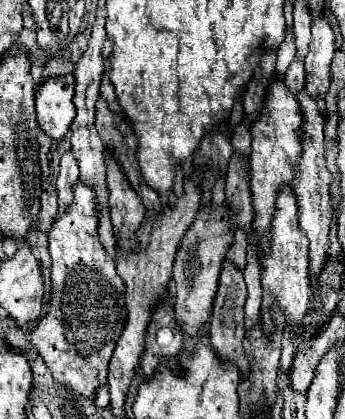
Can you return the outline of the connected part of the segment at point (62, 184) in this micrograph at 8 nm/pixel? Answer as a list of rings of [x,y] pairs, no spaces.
[[[65,152],[61,158],[61,172],[57,178],[57,194],[59,194],[61,212],[65,212],[71,206],[75,182],[79,182],[79,168],[77,168],[75,156],[71,152]]]

